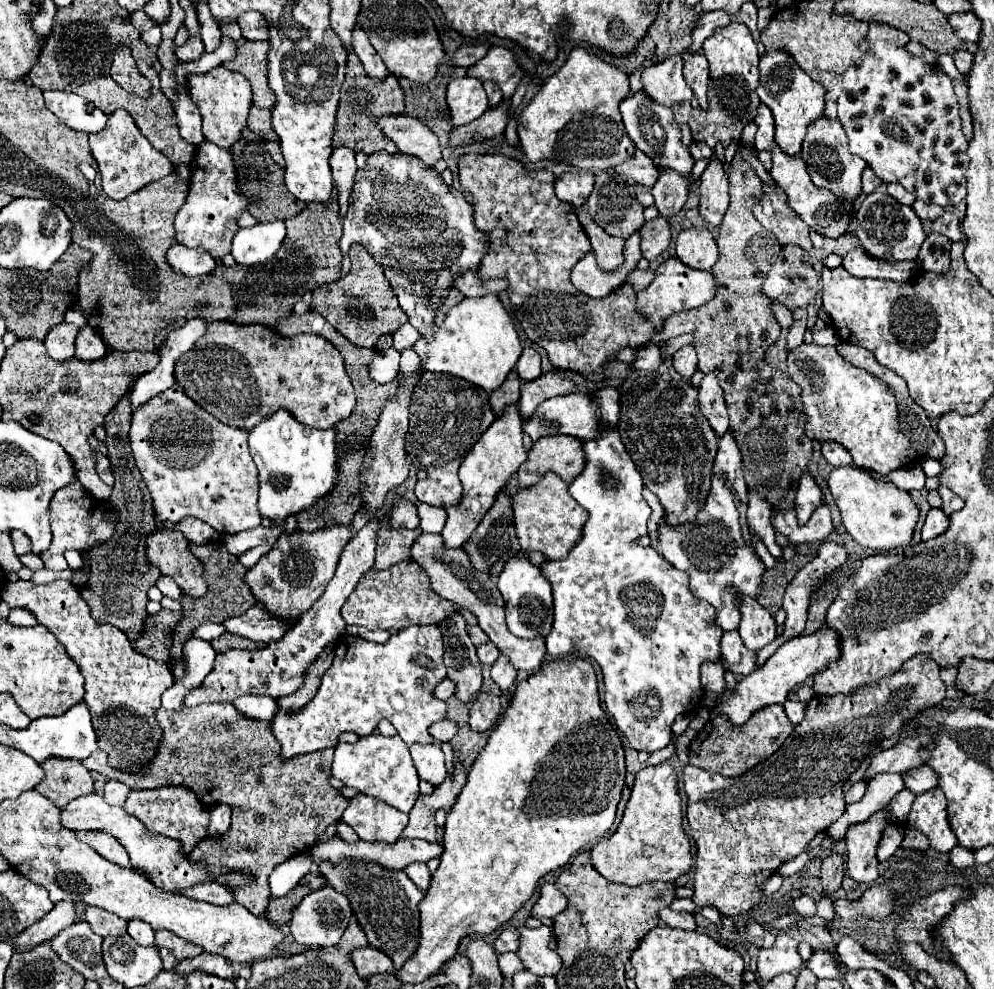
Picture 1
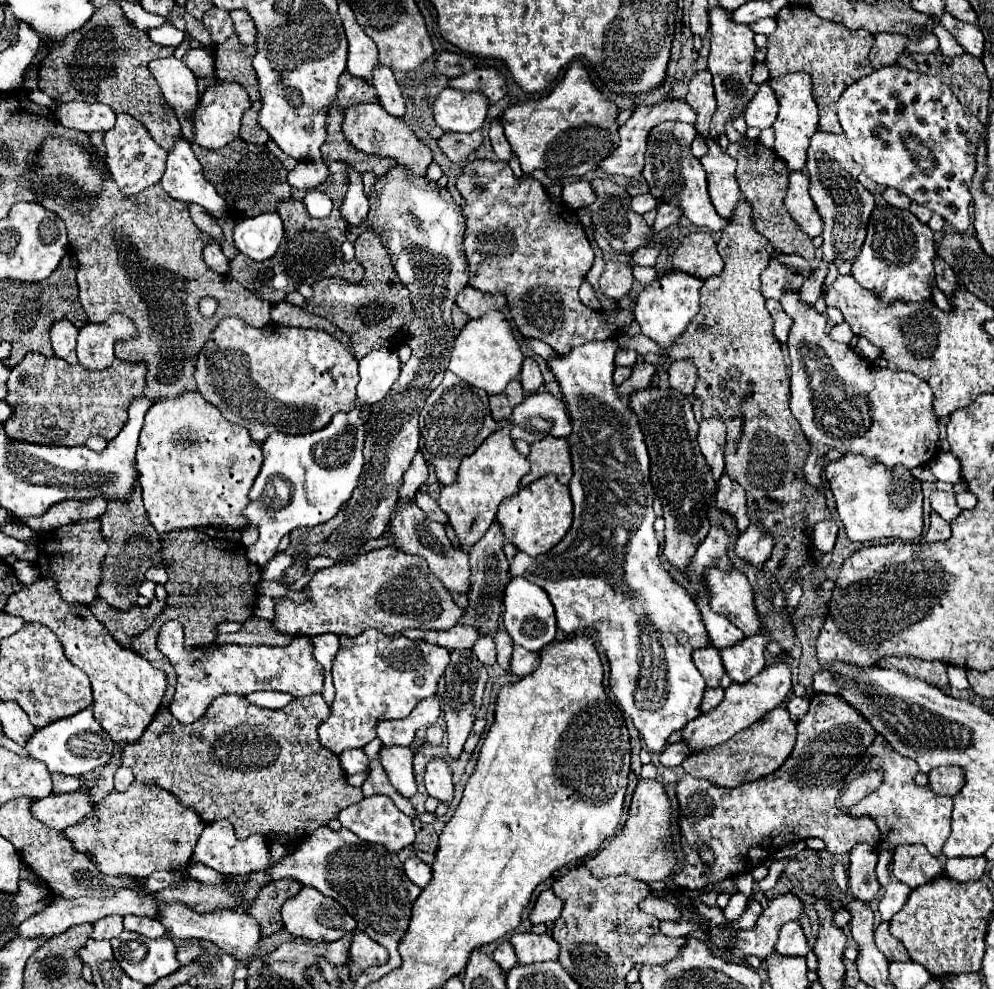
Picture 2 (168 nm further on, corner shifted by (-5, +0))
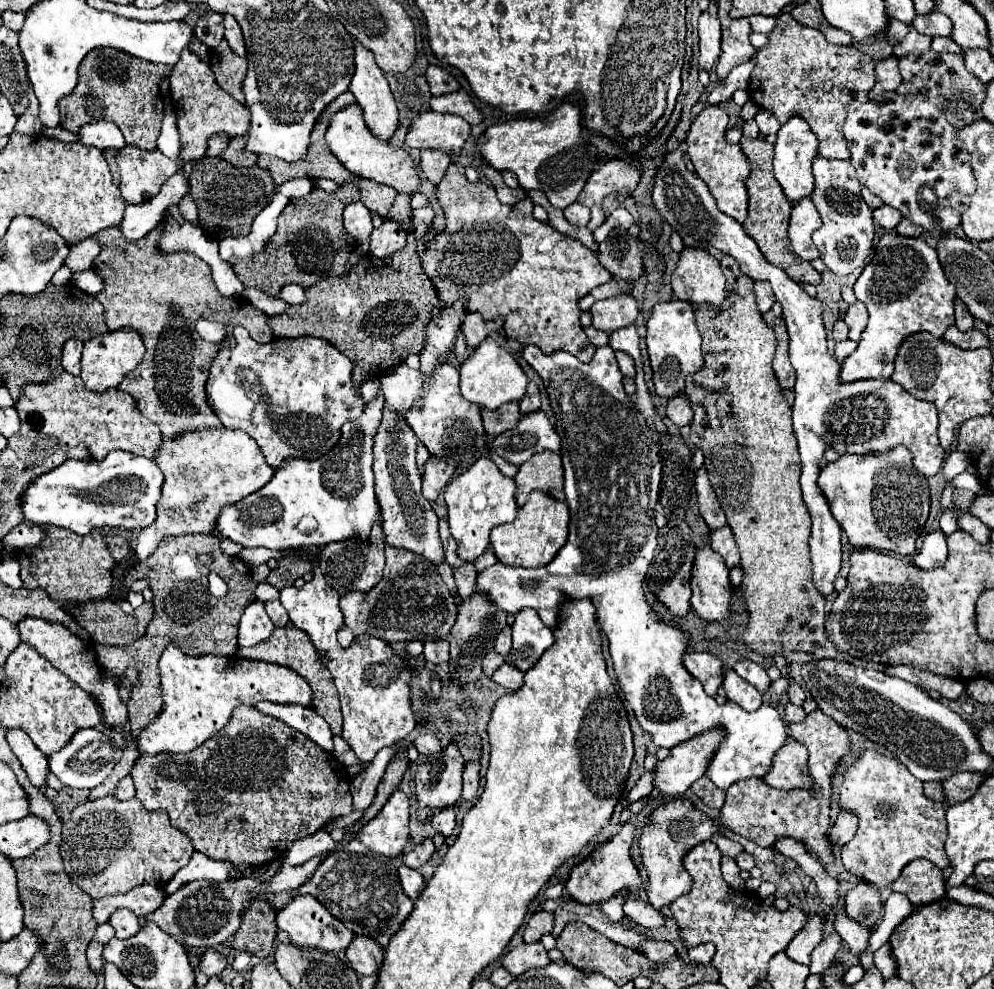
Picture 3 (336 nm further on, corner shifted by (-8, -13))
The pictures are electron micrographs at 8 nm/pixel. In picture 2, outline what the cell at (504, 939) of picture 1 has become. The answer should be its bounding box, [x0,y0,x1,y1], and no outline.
[493,941,517,971]

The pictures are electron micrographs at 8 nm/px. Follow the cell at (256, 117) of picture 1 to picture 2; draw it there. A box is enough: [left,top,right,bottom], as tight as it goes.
[239,107,267,145]

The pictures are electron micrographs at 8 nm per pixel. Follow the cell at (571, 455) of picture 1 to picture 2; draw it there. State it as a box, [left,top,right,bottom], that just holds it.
[521,435,571,485]

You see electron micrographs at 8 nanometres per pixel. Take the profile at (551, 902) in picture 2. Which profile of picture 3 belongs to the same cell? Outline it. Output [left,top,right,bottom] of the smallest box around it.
[524,910,554,942]

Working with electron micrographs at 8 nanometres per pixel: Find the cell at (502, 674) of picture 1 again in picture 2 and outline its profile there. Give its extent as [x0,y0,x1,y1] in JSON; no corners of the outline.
[493,629,513,671]

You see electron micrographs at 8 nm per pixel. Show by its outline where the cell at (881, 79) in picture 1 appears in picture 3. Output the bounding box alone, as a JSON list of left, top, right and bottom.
[842,94,976,230]

